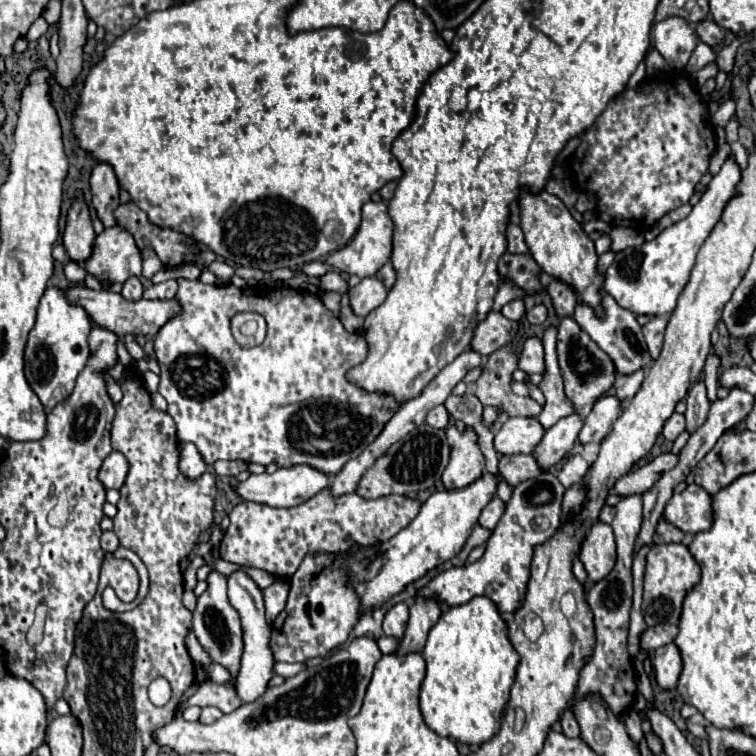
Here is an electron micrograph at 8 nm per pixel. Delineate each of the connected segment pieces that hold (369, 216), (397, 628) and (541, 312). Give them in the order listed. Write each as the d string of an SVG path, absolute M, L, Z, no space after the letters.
M366 202L362 206L362 224L356 232L356 236L340 250L332 252L326 262L332 264L336 270L356 274L358 278L374 276L392 256L392 220L388 216L388 206L384 202Z
M396 604L386 612L384 618L384 634L392 638L402 638L408 622L408 606L406 604Z
M536 304L534 308L530 308L526 312L526 318L528 318L530 324L542 324L546 320L546 316L548 316L548 310L546 310L544 304Z

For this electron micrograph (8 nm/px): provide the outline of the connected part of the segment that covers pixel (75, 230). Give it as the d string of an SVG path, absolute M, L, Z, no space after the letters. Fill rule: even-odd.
M78 194L76 202L68 212L68 222L62 240L64 240L66 254L72 262L84 264L92 256L96 234L92 230L92 220L88 214L88 206L82 200L82 194Z

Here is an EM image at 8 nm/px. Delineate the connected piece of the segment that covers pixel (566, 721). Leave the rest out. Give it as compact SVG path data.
M566 708L564 710L564 714L562 714L562 732L566 734L566 736L570 736L570 738L576 738L578 734L580 734L580 728L578 728L578 724L576 724L576 720L574 720L574 716L572 716L572 710L570 708Z

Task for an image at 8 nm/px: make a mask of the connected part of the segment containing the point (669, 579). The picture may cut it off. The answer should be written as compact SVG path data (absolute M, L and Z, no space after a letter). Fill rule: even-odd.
M654 544L646 556L644 572L644 602L642 614L648 626L656 624L678 624L682 612L682 600L700 580L700 566L684 544Z

